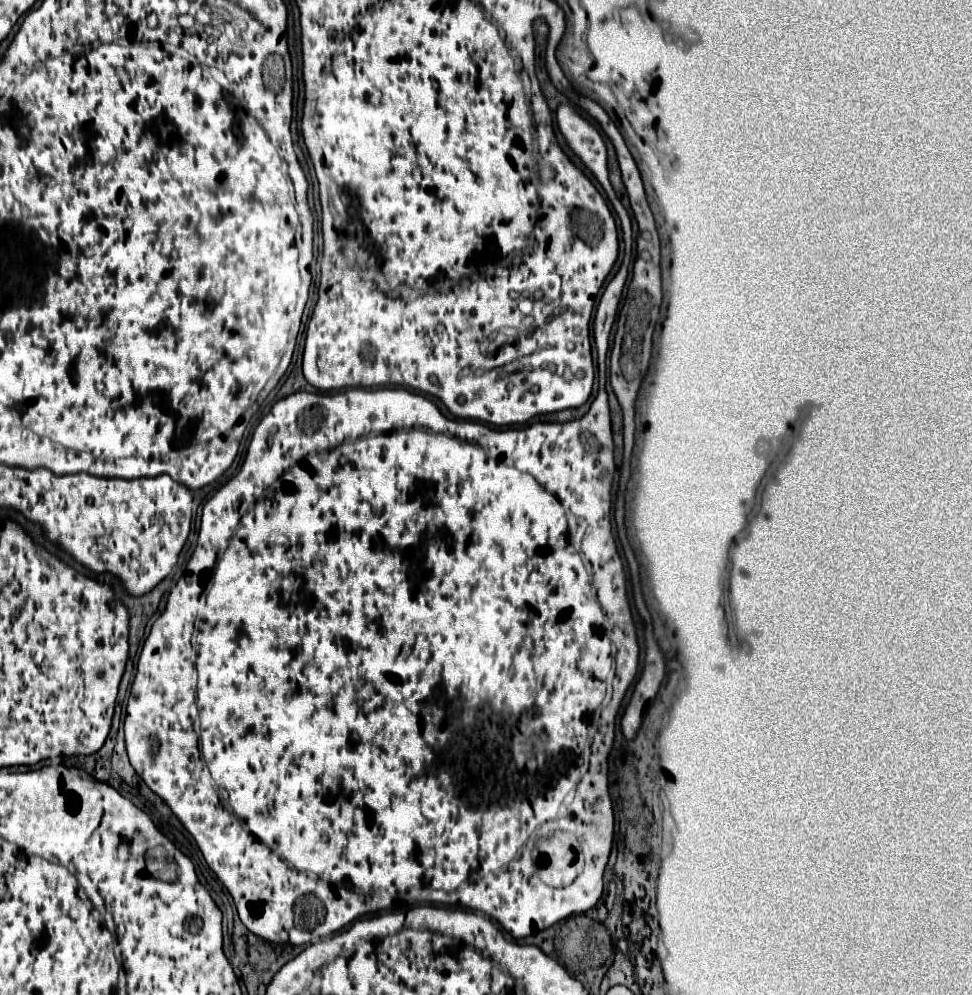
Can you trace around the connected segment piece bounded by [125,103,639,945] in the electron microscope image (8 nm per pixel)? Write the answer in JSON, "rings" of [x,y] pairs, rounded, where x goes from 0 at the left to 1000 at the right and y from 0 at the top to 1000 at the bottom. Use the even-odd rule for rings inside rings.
{"rings":[[[577,104],[573,110],[573,126],[577,130],[577,134],[583,140],[583,146],[592,152],[592,156],[596,156],[596,160],[610,172],[610,176],[614,178],[614,182],[620,186],[622,196],[627,200],[627,204],[631,206],[633,214],[639,220],[639,230],[641,230],[641,242],[643,244],[643,255],[639,264],[639,270],[635,272],[635,276],[627,282],[627,286],[622,288],[618,303],[614,307],[614,315],[612,315],[612,327],[610,327],[610,335],[612,335],[612,346],[614,350],[614,370],[616,381],[616,395],[612,399],[612,403],[608,405],[608,411],[602,419],[594,421],[594,423],[585,423],[585,425],[548,425],[544,429],[538,431],[505,431],[497,425],[489,425],[489,423],[464,423],[460,419],[454,417],[454,413],[439,403],[437,399],[423,395],[419,391],[413,389],[406,390],[390,390],[390,391],[357,391],[357,393],[347,393],[347,395],[314,395],[314,393],[306,393],[293,401],[287,401],[281,411],[277,413],[277,417],[273,417],[269,421],[269,425],[264,427],[260,441],[254,449],[254,457],[250,463],[248,473],[234,485],[229,487],[209,510],[209,518],[207,518],[207,532],[203,538],[203,550],[190,570],[188,580],[182,584],[182,588],[176,592],[170,614],[164,618],[164,622],[157,626],[153,640],[149,642],[149,648],[145,652],[143,658],[143,666],[141,666],[141,678],[139,684],[135,688],[135,698],[131,705],[131,719],[129,719],[129,747],[131,747],[131,757],[133,757],[133,765],[137,769],[137,773],[141,775],[141,779],[145,779],[145,783],[151,787],[151,791],[162,797],[174,811],[176,815],[184,821],[184,825],[190,829],[190,833],[199,839],[199,843],[203,845],[213,869],[223,877],[225,885],[236,893],[246,924],[250,926],[250,930],[262,938],[264,942],[279,946],[279,948],[299,948],[299,950],[312,950],[318,946],[324,946],[324,942],[332,942],[332,940],[341,940],[343,936],[349,936],[351,932],[359,930],[363,924],[369,924],[373,920],[380,918],[388,918],[388,916],[402,916],[408,914],[408,910],[413,912],[425,912],[427,908],[433,906],[452,906],[452,908],[460,908],[460,910],[476,910],[483,914],[493,914],[497,918],[501,918],[503,922],[511,924],[530,944],[542,942],[550,936],[563,934],[567,930],[571,930],[577,924],[583,924],[590,918],[600,918],[604,914],[608,914],[620,899],[620,877],[627,865],[627,857],[631,851],[631,833],[633,833],[633,819],[631,819],[631,807],[629,807],[629,799],[627,799],[627,757],[631,753],[631,745],[633,745],[633,723],[635,717],[639,713],[641,701],[645,696],[645,692],[649,690],[649,686],[655,680],[655,672],[657,672],[657,644],[655,644],[655,632],[653,632],[653,624],[649,618],[649,610],[647,610],[646,597],[646,580],[643,574],[643,566],[637,560],[635,554],[634,539],[631,536],[630,528],[630,510],[631,510],[631,482],[632,477],[636,473],[631,461],[631,453],[633,453],[633,445],[631,445],[631,433],[629,433],[629,415],[627,403],[624,403],[623,386],[626,383],[626,355],[628,352],[628,339],[633,319],[635,319],[635,311],[637,311],[637,303],[639,303],[639,294],[641,288],[645,284],[647,272],[647,264],[652,260],[651,246],[653,240],[650,238],[651,230],[649,224],[649,216],[647,212],[641,208],[637,196],[631,192],[629,182],[627,182],[627,170],[624,170],[624,148],[622,142],[618,138],[618,134],[612,130],[612,126],[608,122],[604,122],[602,118],[598,118],[592,108],[587,104]],[[225,548],[234,548],[231,554],[225,560]],[[205,620],[205,630],[203,630],[203,654],[197,648],[197,638],[199,638],[199,626]],[[201,707],[203,707],[203,715],[205,715],[205,725],[207,725],[207,739],[201,737],[201,725],[197,725],[197,721],[201,721]],[[585,799],[590,799],[587,809],[583,811],[579,825],[579,835],[585,835],[592,839],[596,853],[600,855],[602,861],[602,869],[600,875],[592,881],[592,885],[583,891],[571,893],[561,889],[552,877],[548,875],[548,865],[546,861],[534,861],[532,869],[524,871],[524,867],[532,861],[532,857],[536,855],[536,851],[542,847],[542,843],[550,837],[550,833],[555,829],[559,829],[561,825],[569,825],[573,823],[575,811],[579,809],[579,803],[583,803]]]}

